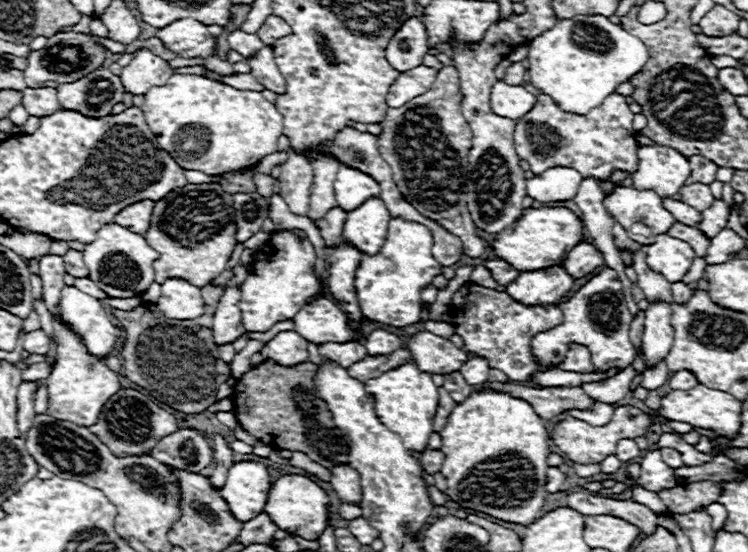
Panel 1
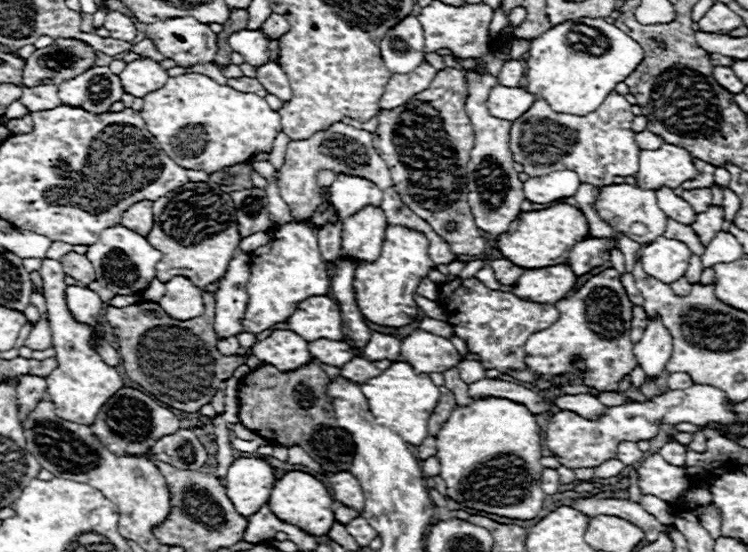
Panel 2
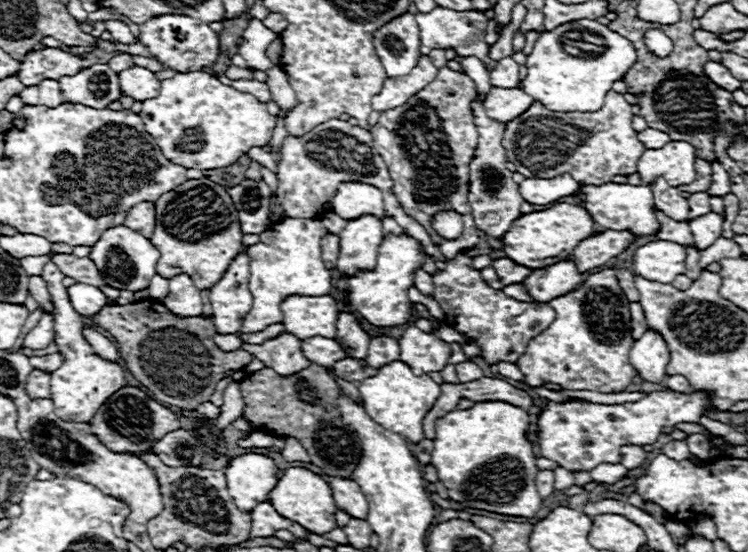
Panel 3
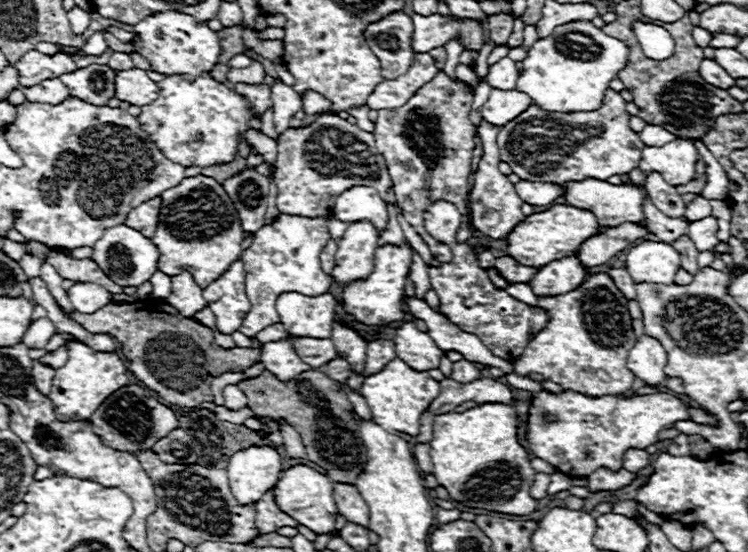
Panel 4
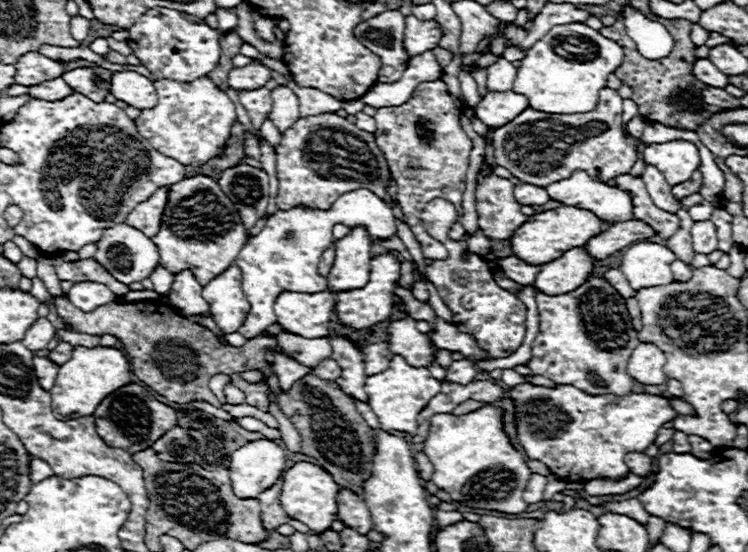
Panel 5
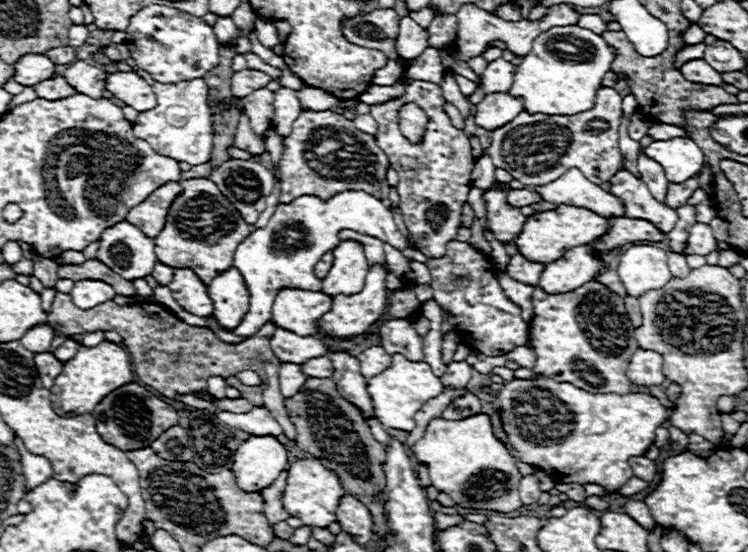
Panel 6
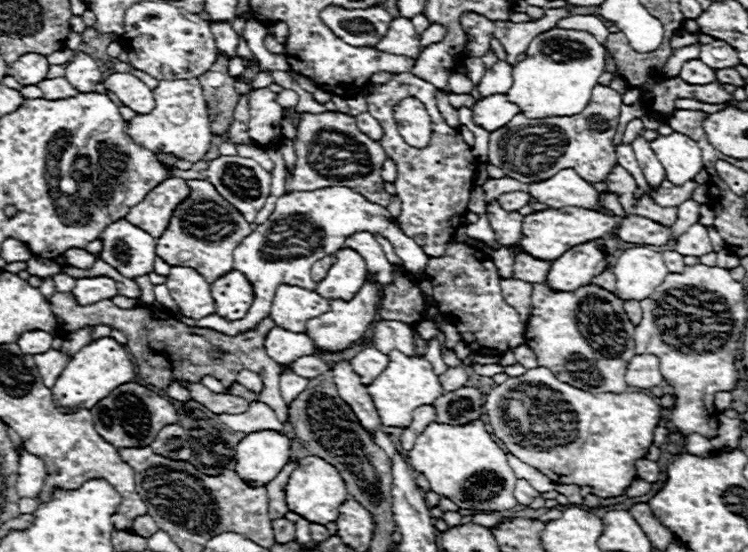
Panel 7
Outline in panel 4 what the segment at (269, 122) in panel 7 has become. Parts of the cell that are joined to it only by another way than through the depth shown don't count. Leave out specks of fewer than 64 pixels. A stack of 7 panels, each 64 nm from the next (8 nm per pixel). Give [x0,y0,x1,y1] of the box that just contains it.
[234,84,272,116]

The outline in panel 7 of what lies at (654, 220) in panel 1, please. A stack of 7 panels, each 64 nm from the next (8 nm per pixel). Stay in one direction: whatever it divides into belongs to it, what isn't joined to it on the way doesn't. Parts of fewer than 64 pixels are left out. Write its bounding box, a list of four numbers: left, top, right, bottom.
[528,168,600,208]

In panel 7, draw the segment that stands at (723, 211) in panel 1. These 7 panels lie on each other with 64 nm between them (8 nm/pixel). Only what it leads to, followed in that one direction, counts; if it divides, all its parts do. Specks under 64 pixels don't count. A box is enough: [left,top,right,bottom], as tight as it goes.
[674,224,712,256]

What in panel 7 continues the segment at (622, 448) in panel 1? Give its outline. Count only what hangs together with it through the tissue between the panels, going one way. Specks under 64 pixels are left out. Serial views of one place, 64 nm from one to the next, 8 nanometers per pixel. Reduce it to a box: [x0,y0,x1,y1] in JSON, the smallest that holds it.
[636,458,660,482]

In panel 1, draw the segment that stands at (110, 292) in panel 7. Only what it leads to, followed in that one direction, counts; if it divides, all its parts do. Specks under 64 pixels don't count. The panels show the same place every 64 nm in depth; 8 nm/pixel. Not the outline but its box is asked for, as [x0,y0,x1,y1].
[60,286,122,358]

